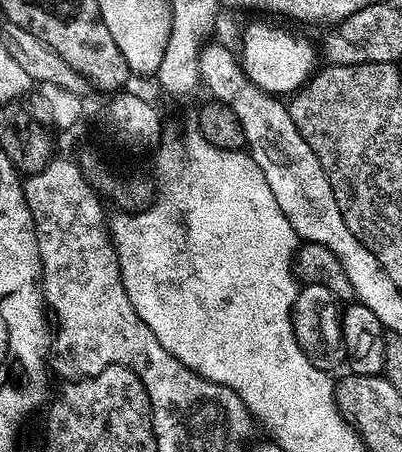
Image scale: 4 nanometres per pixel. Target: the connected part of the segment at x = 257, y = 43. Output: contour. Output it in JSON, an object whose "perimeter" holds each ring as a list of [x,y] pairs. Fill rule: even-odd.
{"perimeter":[[[252,21],[244,29],[243,72],[268,94],[291,95],[304,88],[317,68],[316,57],[318,61],[317,46],[315,49],[306,38],[295,37],[290,30],[280,25],[271,25],[268,21]]]}

